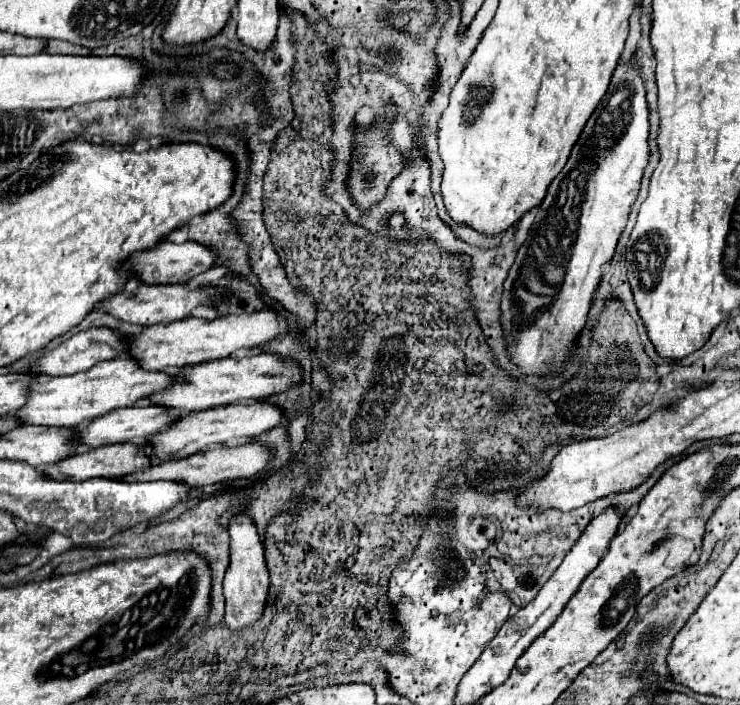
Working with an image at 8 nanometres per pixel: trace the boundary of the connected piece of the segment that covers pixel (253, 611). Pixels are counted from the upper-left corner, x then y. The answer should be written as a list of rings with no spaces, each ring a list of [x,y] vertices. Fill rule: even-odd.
[[[237,513],[229,519],[229,567],[223,579],[223,595],[225,595],[225,623],[229,629],[241,629],[253,625],[265,609],[267,589],[269,589],[269,571],[265,565],[265,549],[253,519],[245,513]]]

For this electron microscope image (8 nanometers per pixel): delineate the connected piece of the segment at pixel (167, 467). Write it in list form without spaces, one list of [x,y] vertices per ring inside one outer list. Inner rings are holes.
[[[243,443],[237,447],[205,447],[185,459],[177,459],[177,461],[163,461],[157,465],[151,465],[147,471],[135,471],[131,475],[123,475],[123,481],[177,481],[177,483],[187,483],[189,487],[205,487],[205,485],[213,485],[219,481],[229,481],[229,479],[237,479],[237,477],[251,477],[257,471],[261,471],[265,467],[265,463],[271,461],[271,453],[259,445],[259,443]]]

